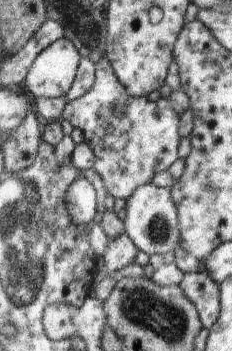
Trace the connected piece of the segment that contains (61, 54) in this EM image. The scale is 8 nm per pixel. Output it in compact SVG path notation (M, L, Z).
M59 38L31 64L24 79L24 91L31 98L63 99L74 82L80 59L80 53L69 39Z

